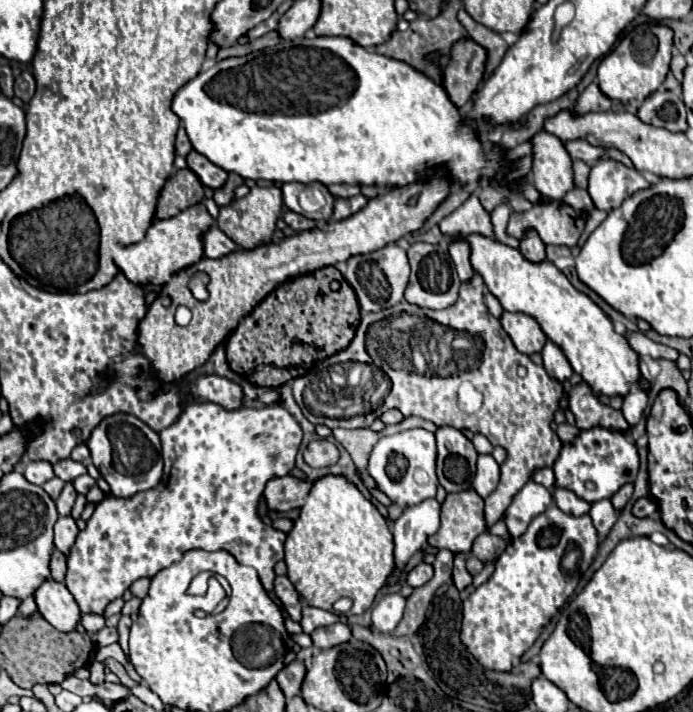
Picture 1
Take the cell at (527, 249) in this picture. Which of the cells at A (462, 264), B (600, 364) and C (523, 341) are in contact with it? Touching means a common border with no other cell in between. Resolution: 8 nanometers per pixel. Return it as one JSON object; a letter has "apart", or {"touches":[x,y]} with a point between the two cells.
{"A":"apart","B":{"touches":[529,259]},"C":"apart"}

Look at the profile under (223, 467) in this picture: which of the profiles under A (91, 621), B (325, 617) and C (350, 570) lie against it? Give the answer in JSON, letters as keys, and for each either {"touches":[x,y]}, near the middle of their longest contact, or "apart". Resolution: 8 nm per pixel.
{"A":{"touches":[92,613]},"B":{"touches":[301,619]},"C":{"touches":[293,585]}}

